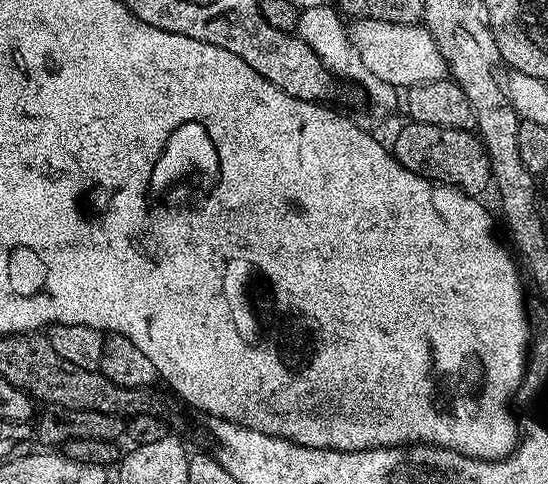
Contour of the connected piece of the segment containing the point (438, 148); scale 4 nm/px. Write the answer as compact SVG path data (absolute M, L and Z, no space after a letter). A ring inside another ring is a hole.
M412 121L394 137L391 150L404 167L416 171L425 179L458 187L460 191L477 197L480 191L490 190L489 158L485 145L472 130L443 125L423 125Z

